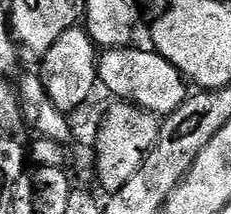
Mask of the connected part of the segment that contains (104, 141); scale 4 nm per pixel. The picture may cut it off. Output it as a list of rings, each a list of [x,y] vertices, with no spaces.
[[[121,100],[113,103],[115,106],[102,118],[102,127],[98,130],[98,143],[93,143],[94,168],[96,179],[106,189],[107,195],[120,192],[132,176],[144,164],[147,152],[156,144],[156,136],[160,125],[160,118],[157,114],[150,114],[139,106],[132,106]]]

